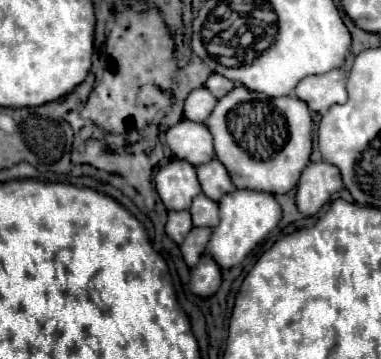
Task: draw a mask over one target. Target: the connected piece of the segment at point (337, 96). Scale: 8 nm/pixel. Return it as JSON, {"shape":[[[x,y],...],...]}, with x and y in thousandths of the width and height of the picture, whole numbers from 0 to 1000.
{"shape":[[[895,195],[858,201],[853,212],[806,212],[780,234],[774,262],[811,295],[811,306],[853,318],[874,290],[911,284],[906,223],[911,212]]]}

